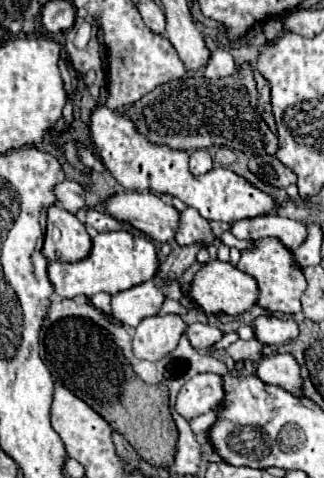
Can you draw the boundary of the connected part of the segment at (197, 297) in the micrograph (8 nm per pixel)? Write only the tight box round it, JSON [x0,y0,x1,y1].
[188,260,258,314]

